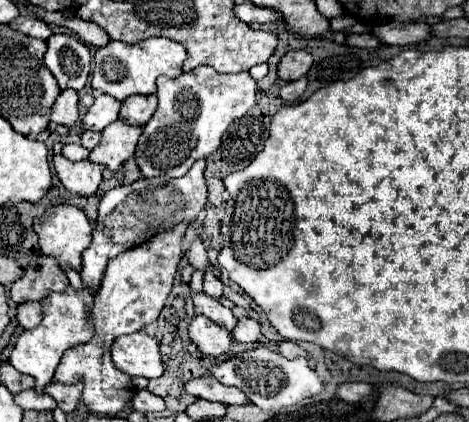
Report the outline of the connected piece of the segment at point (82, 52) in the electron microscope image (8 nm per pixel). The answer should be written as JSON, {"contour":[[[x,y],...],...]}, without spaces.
{"contour":[[[52,34],[46,44],[48,50],[44,56],[44,64],[58,80],[58,86],[62,90],[82,90],[92,66],[92,54],[88,46],[72,34]]]}

